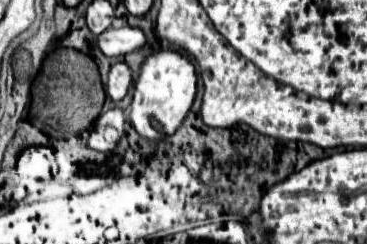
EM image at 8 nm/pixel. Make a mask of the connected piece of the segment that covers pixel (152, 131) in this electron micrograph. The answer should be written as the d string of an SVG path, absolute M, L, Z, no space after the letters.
M155 51L145 59L141 75L135 83L129 121L141 137L145 137L147 141L159 141L161 131L155 129L153 125L165 125L165 127L181 125L195 101L195 93L197 93L197 77L193 63L185 55L175 51Z

